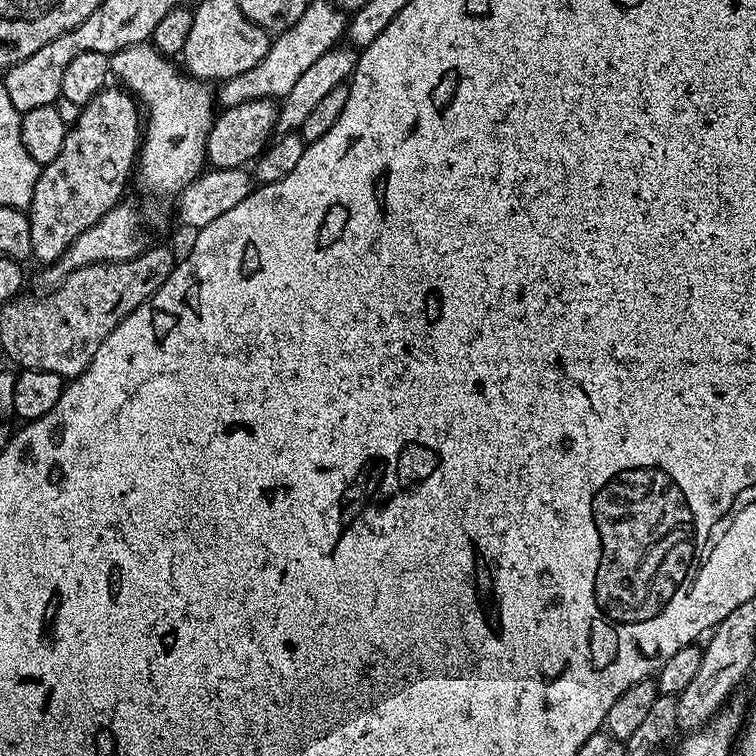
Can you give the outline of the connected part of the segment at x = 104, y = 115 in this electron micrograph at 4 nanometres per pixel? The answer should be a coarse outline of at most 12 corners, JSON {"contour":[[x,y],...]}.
{"contour":[[106,86],[28,205],[47,266],[121,203],[142,112]]}

